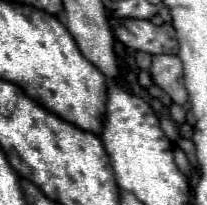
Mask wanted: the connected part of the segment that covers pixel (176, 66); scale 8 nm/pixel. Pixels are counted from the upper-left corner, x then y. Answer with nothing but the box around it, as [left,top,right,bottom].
[151,54,187,104]

